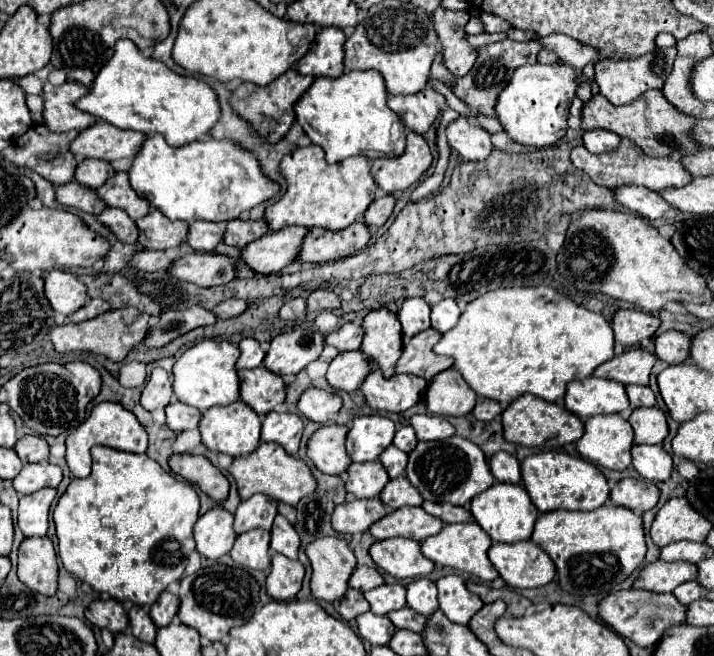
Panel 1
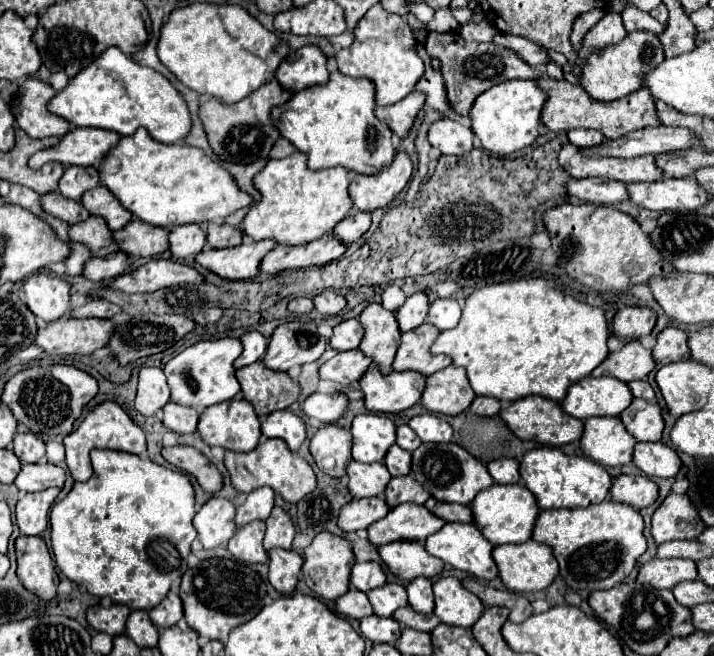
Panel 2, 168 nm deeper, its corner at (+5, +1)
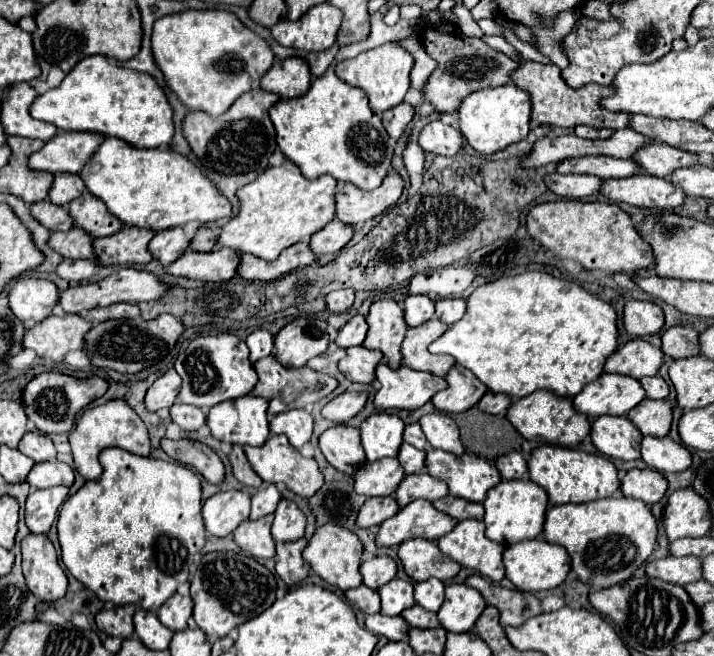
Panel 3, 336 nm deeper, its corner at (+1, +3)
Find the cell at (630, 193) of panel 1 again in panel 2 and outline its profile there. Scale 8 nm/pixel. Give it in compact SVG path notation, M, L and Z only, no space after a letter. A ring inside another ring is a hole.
M584 178L584 180L570 180L568 194L576 196L578 200L592 202L592 204L606 204L614 206L620 202L628 202L628 186L624 182L608 180L608 178Z

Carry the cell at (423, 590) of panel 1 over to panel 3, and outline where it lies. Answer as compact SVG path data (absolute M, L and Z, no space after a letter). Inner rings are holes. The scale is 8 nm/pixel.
M436 578L416 582L414 596L416 596L416 604L422 606L424 610L438 612L442 602L444 602L444 584Z

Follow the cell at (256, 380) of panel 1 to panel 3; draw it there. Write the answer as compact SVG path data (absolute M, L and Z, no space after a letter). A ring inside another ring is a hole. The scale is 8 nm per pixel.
M274 356L258 360L254 364L254 370L256 370L260 380L258 380L256 388L252 390L252 394L262 396L262 398L266 398L270 402L270 408L268 408L270 414L288 412L288 410L294 410L294 408L306 408L306 406L326 398L330 392L334 392L338 388L338 380L334 376L324 374L324 372L316 372L316 370L308 368L308 366L286 368Z

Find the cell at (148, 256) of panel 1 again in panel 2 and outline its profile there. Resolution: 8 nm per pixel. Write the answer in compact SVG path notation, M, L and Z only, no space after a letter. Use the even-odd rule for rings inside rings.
M118 250L118 252L110 254L110 256L88 260L86 266L84 266L84 276L88 280L94 280L94 282L112 280L112 278L124 274L128 266L130 266L130 256L126 252L122 252L122 250Z

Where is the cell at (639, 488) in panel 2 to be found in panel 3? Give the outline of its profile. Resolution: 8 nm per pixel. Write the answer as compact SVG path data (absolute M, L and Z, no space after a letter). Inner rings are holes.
M652 468L628 470L626 476L622 478L622 494L638 498L648 506L656 504L666 494L666 490L668 490L668 480Z

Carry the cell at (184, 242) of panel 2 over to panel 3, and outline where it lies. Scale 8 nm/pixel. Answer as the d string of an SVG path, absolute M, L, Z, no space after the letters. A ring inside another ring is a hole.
M176 226L170 230L156 232L148 244L148 250L156 260L162 262L162 266L170 266L170 262L174 262L176 258L180 258L186 252L188 244L190 244L190 240L184 236L184 230L180 226Z

